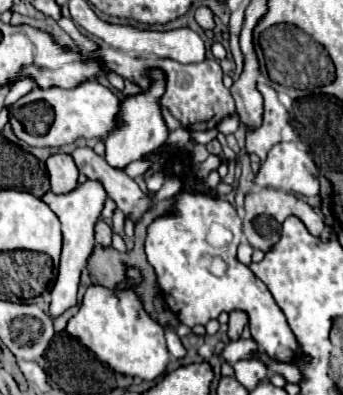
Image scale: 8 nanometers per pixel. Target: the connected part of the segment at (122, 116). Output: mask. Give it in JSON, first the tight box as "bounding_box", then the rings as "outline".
{"bounding_box":[105,69,167,169],"outline":[[[153,69],[149,73],[151,77],[151,87],[149,91],[137,95],[137,97],[127,97],[121,103],[121,113],[119,113],[119,127],[105,139],[105,161],[115,167],[115,169],[125,169],[131,161],[143,159],[147,153],[155,151],[167,141],[167,127],[159,111],[159,97],[163,95],[165,89],[165,79],[159,69]]]}

